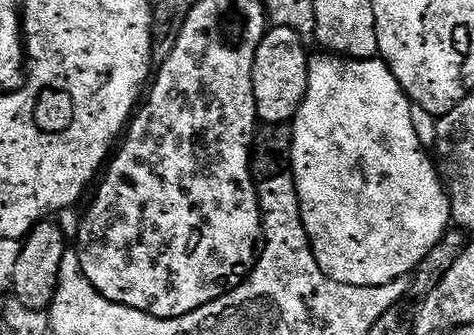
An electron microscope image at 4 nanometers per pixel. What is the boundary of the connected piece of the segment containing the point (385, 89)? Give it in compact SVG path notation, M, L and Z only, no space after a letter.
M317 52L310 57L307 96L291 123L293 147L289 160L301 205L303 228L309 237L315 260L319 264L319 268L323 268L325 275L339 284L378 286L387 284L396 278L412 275L423 260L423 256L427 256L427 252L431 252L431 248L435 248L435 244L439 244L439 240L445 235L446 230L450 229L449 195L441 181L440 174L437 173L437 167L430 151L421 145L419 136L415 136L415 124L411 124L412 107L413 103L405 94L405 89L389 71L389 65L377 58L342 58L339 54L328 52Z

